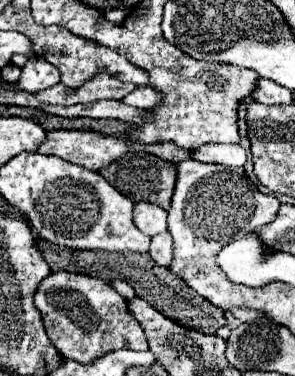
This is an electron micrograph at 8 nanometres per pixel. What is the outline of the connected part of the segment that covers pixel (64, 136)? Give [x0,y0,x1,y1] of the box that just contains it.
[38,130,128,170]

